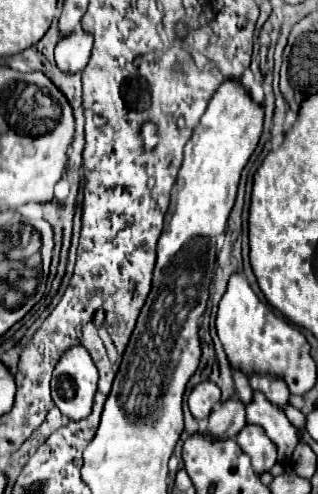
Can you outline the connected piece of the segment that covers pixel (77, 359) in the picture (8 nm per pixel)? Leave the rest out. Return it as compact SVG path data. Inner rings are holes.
M70 348L54 368L52 400L70 420L82 420L92 412L98 370L90 354L82 348Z

